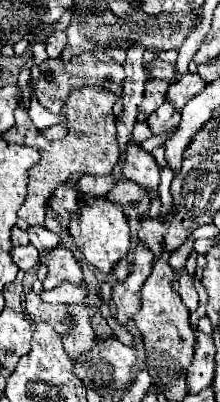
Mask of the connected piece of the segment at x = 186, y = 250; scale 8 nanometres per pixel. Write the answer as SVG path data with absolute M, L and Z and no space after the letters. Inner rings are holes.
M188 238L178 250L170 252L170 266L172 266L174 270L182 270L182 268L184 268L184 262L186 262L188 254L192 252L192 244L194 244L194 238Z

